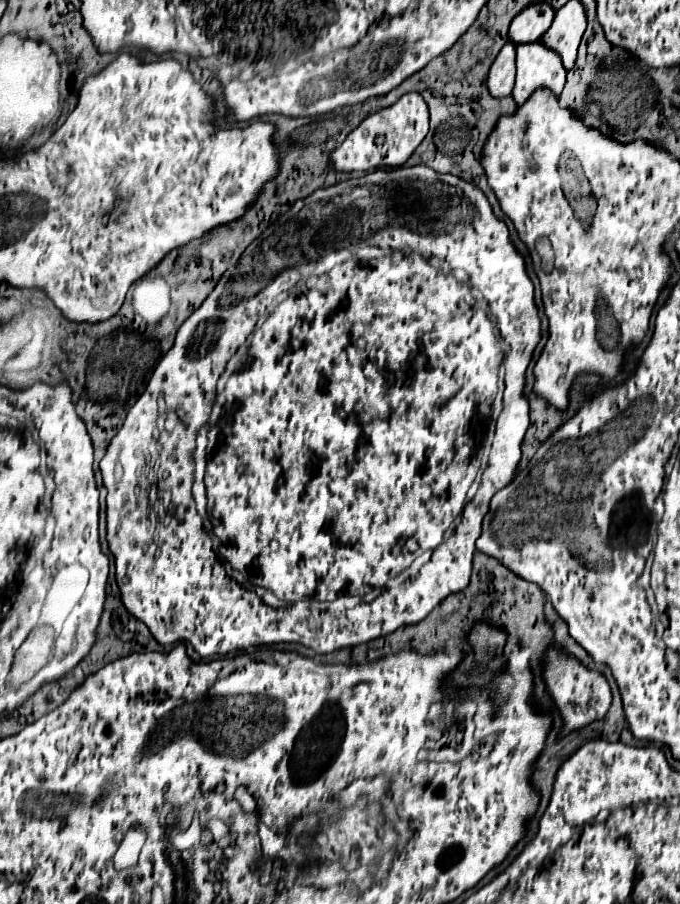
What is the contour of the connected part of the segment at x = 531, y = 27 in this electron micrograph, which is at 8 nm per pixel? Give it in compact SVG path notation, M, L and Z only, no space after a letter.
M535 3L525 7L511 23L507 39L511 43L533 43L539 39L553 21L553 7L549 3Z

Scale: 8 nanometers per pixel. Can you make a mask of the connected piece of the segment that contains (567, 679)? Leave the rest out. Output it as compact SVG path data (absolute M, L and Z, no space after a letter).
M551 647L547 651L547 665L545 665L546 689L553 695L555 705L563 717L563 733L569 733L573 729L585 727L597 719L603 719L611 705L611 689L607 679L599 671L589 671L583 667L575 657L559 651L559 647Z

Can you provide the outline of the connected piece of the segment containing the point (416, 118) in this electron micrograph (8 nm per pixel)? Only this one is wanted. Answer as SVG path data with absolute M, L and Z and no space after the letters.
M407 93L387 109L369 115L355 131L347 135L343 145L329 157L335 171L371 171L377 167L401 167L429 131L429 109L419 93Z

